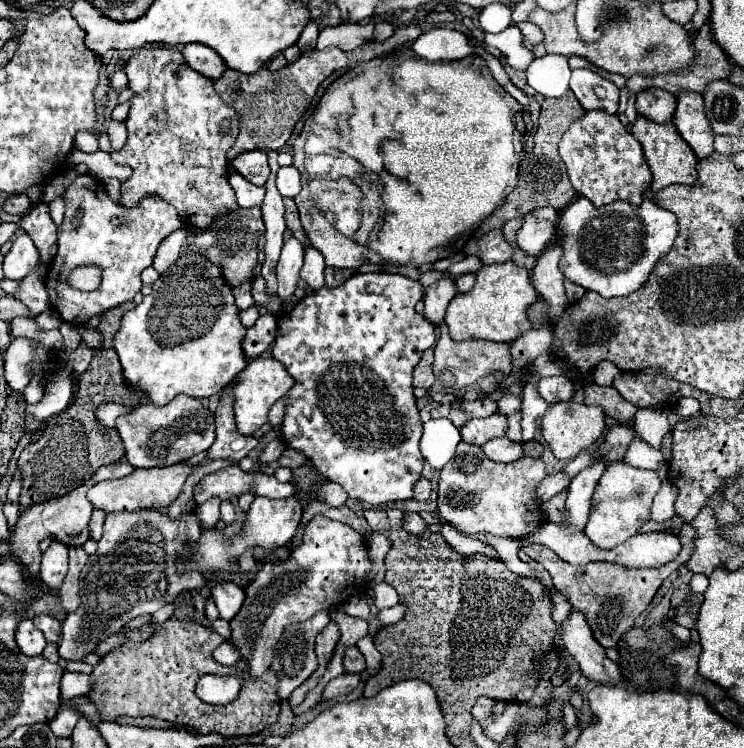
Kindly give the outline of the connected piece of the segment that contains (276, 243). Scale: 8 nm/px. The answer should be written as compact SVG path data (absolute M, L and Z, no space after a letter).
M267 151L269 157L269 167L271 167L271 175L265 183L267 195L263 199L261 211L263 211L263 221L265 221L265 263L263 263L263 279L267 283L267 293L275 295L277 293L277 279L275 279L275 267L277 267L277 259L281 255L281 247L285 241L285 209L283 209L283 197L275 187L275 177L277 177L277 151Z

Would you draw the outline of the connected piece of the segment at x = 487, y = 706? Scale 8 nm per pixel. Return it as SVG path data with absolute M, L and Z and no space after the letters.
M479 697L477 703L473 705L473 717L481 723L481 727L485 727L487 719L493 715L493 705L495 705L495 701L489 697Z

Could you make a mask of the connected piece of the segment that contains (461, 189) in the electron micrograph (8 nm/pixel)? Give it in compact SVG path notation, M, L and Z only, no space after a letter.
M403 48L400 52L388 54L385 58L375 58L369 63L361 63L329 85L323 99L315 107L315 111L307 117L303 131L293 141L294 166L300 171L307 169L311 197L315 199L315 203L319 203L321 211L327 215L327 219L331 221L331 225L337 231L341 231L343 235L349 235L349 239L353 237L355 243L361 243L361 245L373 249L375 253L383 255L383 259L387 263L419 267L423 263L431 263L433 259L439 259L439 253L433 257L433 251L437 251L437 247L447 245L447 241L465 233L473 225L481 225L499 205L503 205L505 197L513 191L513 187L517 183L517 167L521 161L519 153L522 151L522 146L520 140L526 134L524 133L526 131L525 124L519 123L523 117L523 111L523 105L519 105L493 79L483 57L473 53L473 55L467 55L465 59L457 59L457 61L431 63L425 59L418 59L411 48Z

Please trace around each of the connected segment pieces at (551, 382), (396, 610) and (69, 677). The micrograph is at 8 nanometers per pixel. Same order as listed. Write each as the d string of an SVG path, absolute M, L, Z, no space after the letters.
M545 377L539 381L537 385L539 395L547 401L547 403L559 403L559 401L569 401L575 393L573 383L567 377Z
M397 603L397 605L395 605L395 607L391 607L391 609L379 611L379 619L381 619L381 623L383 623L383 625L393 625L393 623L397 623L399 619L403 619L405 611L407 611L407 605Z
M65 671L61 679L61 697L71 699L71 697L83 697L93 689L93 681L85 673L69 673Z

